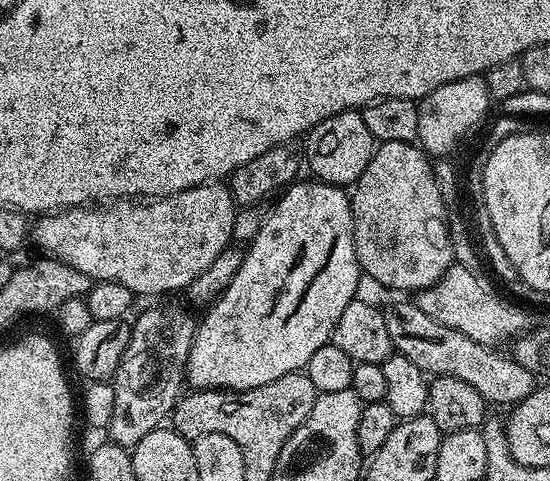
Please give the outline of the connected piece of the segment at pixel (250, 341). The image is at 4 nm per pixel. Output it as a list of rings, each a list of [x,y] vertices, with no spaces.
[[[302,182],[291,183],[277,196],[277,199],[279,198],[278,204],[270,212],[268,210],[265,212],[260,229],[256,233],[256,237],[251,239],[245,248],[242,255],[242,264],[236,269],[232,281],[225,287],[221,295],[205,308],[205,311],[207,310],[206,316],[200,319],[197,324],[192,349],[186,359],[184,379],[193,390],[247,391],[248,389],[256,389],[260,385],[268,385],[268,381],[276,381],[276,377],[284,377],[293,371],[305,369],[308,361],[312,361],[312,353],[316,353],[316,349],[320,349],[326,343],[331,342],[336,321],[340,321],[340,313],[344,313],[347,305],[359,294],[358,275],[360,276],[360,268],[354,248],[354,218],[350,212],[351,196],[343,188],[335,187],[333,183]]]

